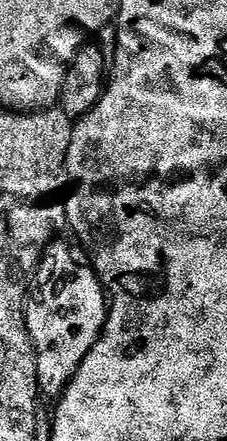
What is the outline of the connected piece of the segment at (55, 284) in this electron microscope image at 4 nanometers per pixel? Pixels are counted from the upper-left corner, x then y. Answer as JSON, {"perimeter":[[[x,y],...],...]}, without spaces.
{"perimeter":[[[54,241],[46,249],[43,267],[35,276],[35,291],[25,306],[27,330],[37,352],[37,386],[44,399],[57,402],[65,395],[83,358],[105,331],[108,316],[107,293],[96,272],[88,263],[77,264],[65,243]]]}

